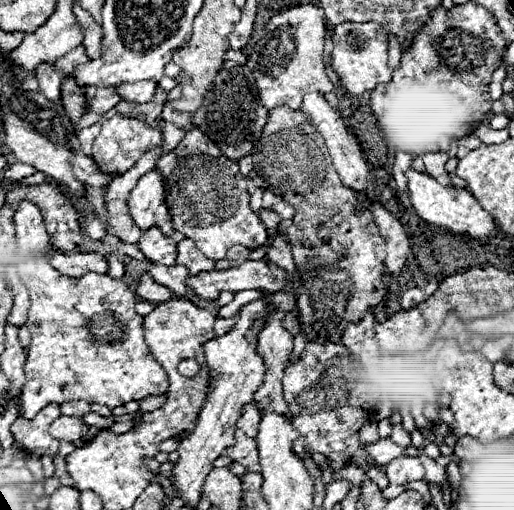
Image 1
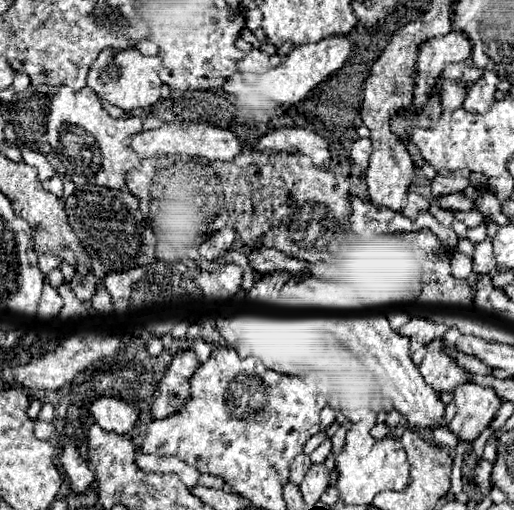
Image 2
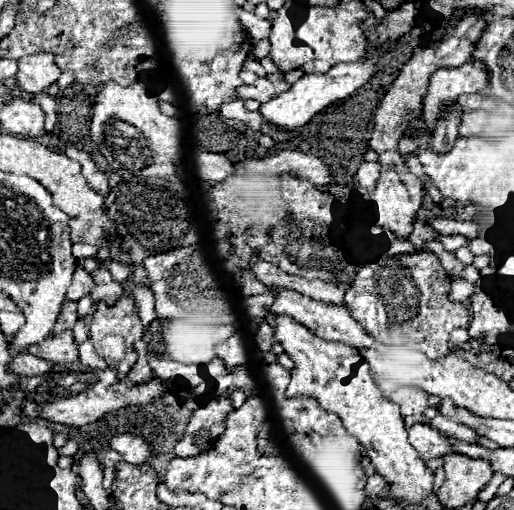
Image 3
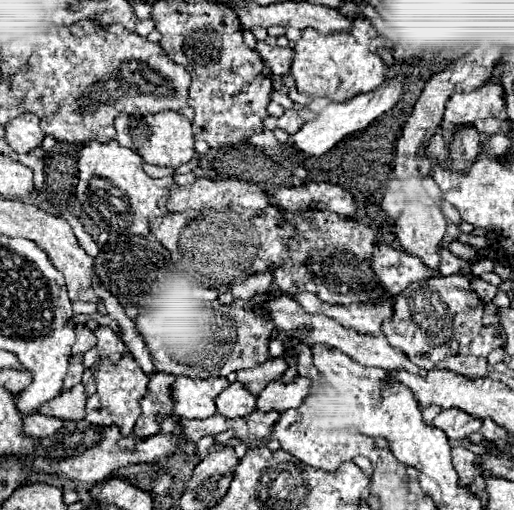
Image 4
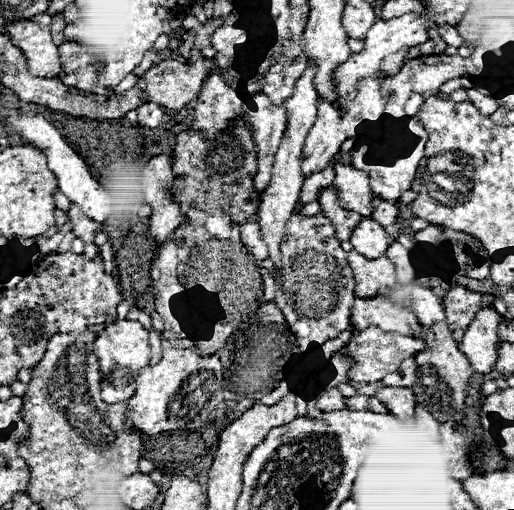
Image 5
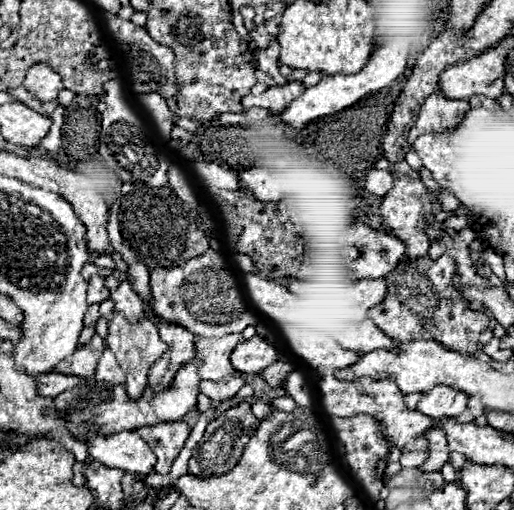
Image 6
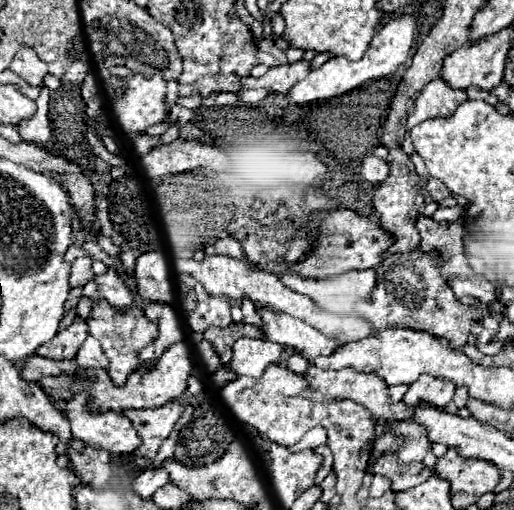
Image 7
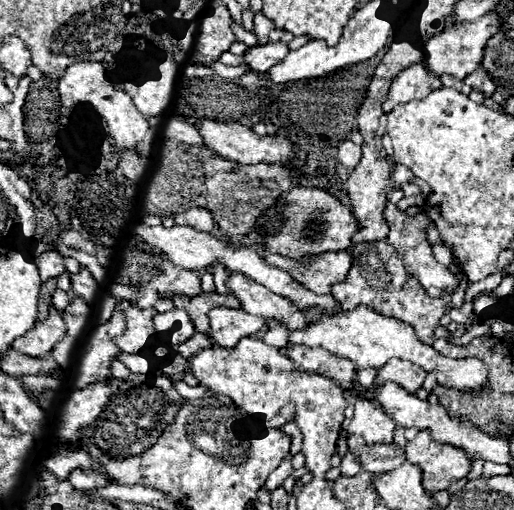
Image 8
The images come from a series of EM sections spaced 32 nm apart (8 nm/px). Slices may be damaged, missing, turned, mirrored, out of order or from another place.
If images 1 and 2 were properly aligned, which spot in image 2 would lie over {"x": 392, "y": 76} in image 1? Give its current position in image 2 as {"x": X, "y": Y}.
{"x": 159, "y": 57}

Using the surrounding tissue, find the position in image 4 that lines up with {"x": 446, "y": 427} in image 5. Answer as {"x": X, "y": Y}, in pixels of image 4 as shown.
{"x": 38, "y": 446}

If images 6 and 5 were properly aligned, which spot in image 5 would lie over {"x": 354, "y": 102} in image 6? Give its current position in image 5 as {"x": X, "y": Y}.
{"x": 74, "y": 152}

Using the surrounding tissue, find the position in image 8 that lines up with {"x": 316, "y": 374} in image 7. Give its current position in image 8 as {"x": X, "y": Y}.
{"x": 291, "y": 349}

